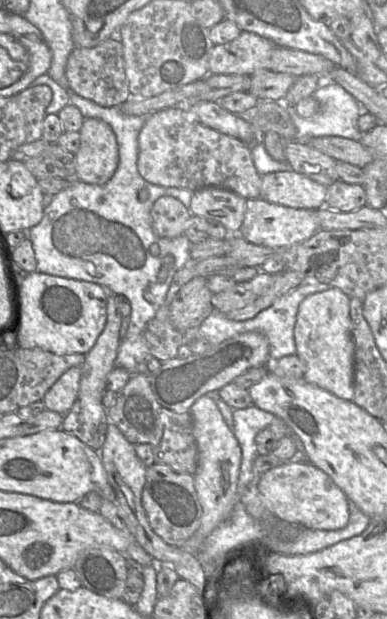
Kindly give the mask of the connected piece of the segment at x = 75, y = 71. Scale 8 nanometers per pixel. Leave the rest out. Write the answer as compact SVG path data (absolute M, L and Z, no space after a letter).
M106 39L90 48L75 47L68 56L65 75L69 92L74 92L102 107L120 107L131 98L120 40Z

